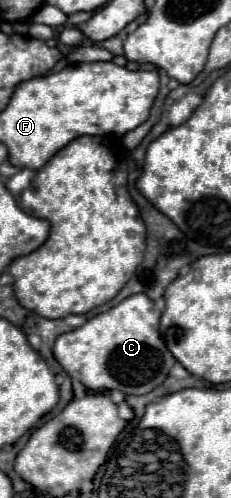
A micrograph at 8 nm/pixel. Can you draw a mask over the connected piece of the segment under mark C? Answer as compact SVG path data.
M144 295L126 297L106 313L88 319L82 327L64 333L54 343L54 357L62 369L82 381L90 391L118 389L126 395L146 395L164 383L168 371L176 363L156 329L160 311Z

